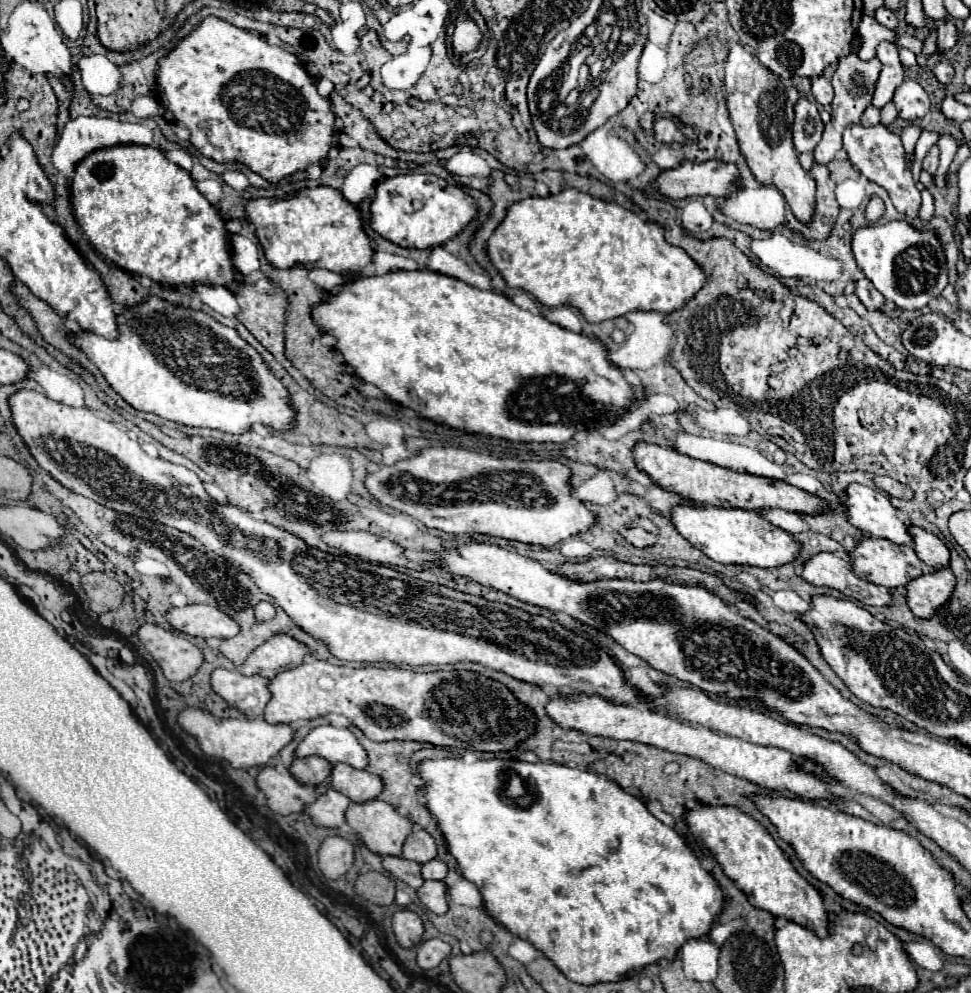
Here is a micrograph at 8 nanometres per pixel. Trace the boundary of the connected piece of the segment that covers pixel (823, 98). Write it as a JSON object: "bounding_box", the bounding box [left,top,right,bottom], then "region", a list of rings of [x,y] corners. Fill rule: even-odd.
{"bounding_box":[812,75,834,107],"region":[[[824,75],[812,79],[812,95],[814,95],[814,99],[816,99],[820,105],[830,107],[832,97],[834,97],[834,91],[832,91],[830,81],[828,81]]]}

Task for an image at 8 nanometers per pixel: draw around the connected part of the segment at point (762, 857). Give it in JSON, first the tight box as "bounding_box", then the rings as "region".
{"bounding_box":[684,805,830,937],"region":[[[702,805],[690,809],[684,815],[690,831],[700,831],[700,839],[706,849],[716,857],[724,873],[742,889],[748,901],[772,913],[778,919],[794,921],[810,931],[816,937],[826,937],[830,931],[830,915],[820,893],[792,867],[788,857],[776,845],[772,835],[748,813],[738,807],[710,807]]]}

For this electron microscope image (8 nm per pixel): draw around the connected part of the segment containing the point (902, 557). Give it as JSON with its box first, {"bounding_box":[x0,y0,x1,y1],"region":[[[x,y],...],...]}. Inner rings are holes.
{"bounding_box":[850,537,930,589],"region":[[[866,537],[860,545],[856,545],[852,549],[850,555],[854,559],[854,571],[858,577],[862,577],[874,585],[882,585],[886,589],[906,587],[906,583],[910,583],[910,579],[918,579],[920,575],[926,575],[930,571],[926,567],[926,563],[922,563],[922,559],[918,559],[918,555],[912,547],[896,545],[896,543],[890,543],[888,539]]]}

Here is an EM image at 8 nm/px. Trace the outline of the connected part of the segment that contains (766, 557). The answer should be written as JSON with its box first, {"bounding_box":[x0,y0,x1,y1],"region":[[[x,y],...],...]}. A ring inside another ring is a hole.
{"bounding_box":[672,507,802,567],"region":[[[676,507],[672,511],[672,523],[696,549],[706,553],[718,563],[738,563],[754,567],[780,567],[792,563],[800,553],[802,545],[784,529],[772,525],[766,517],[754,511],[742,509],[718,509],[706,507]]]}

